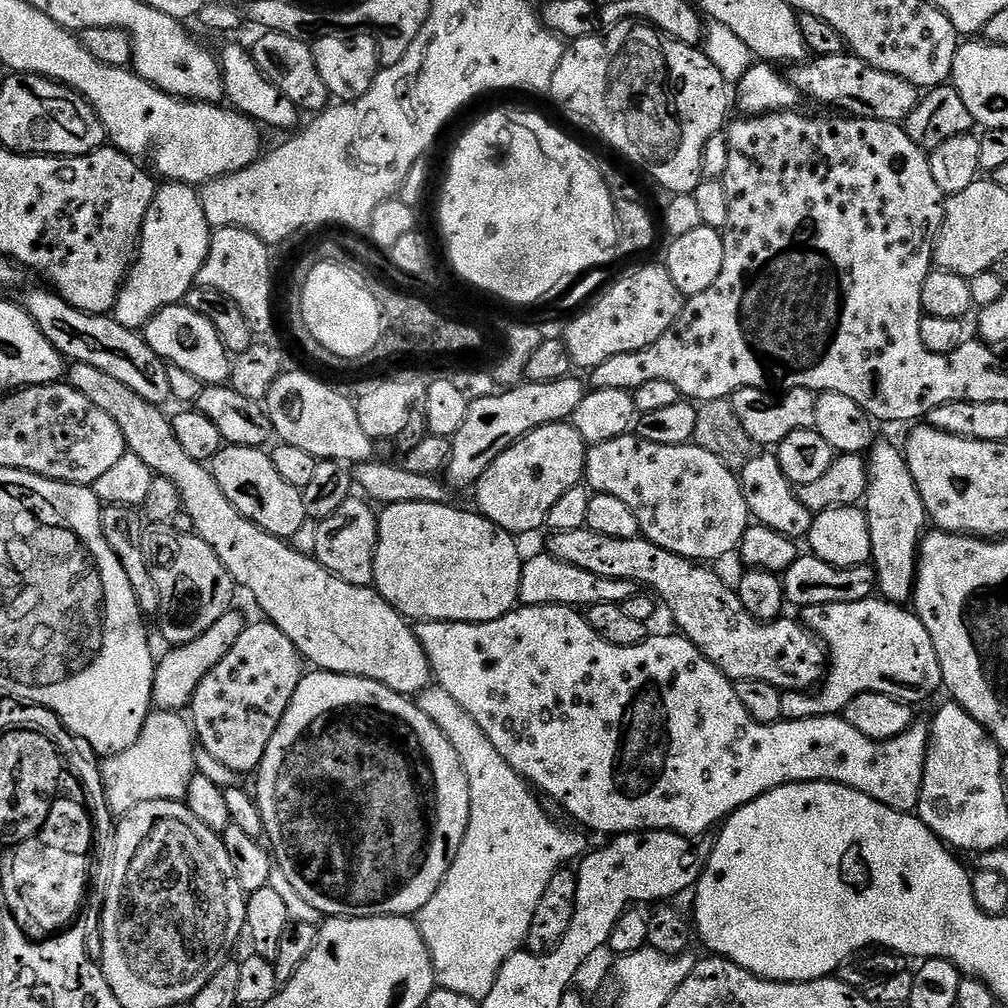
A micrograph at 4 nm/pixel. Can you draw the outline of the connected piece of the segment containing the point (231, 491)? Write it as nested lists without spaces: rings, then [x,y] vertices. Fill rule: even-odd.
[[[233,444],[221,447],[220,452],[210,461],[210,471],[218,486],[222,486],[222,494],[226,494],[236,509],[262,530],[277,536],[279,540],[287,541],[291,541],[292,536],[302,530],[308,519],[303,491],[290,486],[290,482],[280,477],[271,455],[264,448]]]

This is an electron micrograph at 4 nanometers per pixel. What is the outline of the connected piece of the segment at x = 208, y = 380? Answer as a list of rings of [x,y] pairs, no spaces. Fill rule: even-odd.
[[[183,303],[171,304],[163,308],[149,324],[144,325],[142,335],[150,349],[161,357],[168,366],[178,366],[194,374],[194,378],[203,384],[228,384],[232,378],[233,357],[228,347],[218,338],[218,330],[214,330],[210,318],[202,318],[194,310],[185,308]]]

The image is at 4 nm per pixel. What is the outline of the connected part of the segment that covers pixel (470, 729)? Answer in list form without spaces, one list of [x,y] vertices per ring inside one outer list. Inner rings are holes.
[[[429,686],[419,693],[418,703],[422,714],[426,714],[426,718],[430,718],[430,722],[434,722],[434,726],[438,726],[438,730],[442,730],[442,734],[446,734],[446,738],[450,742],[450,746],[454,746],[454,754],[458,754],[458,762],[462,762],[462,770],[466,774],[466,782],[470,782],[470,822],[466,830],[466,838],[462,842],[462,846],[458,850],[458,854],[452,860],[450,870],[446,874],[446,878],[438,886],[438,890],[430,898],[430,902],[426,902],[426,906],[422,906],[422,910],[417,912],[414,919],[422,938],[428,947],[428,953],[432,959],[432,970],[436,973],[436,984],[446,990],[456,991],[458,994],[469,996],[477,1002],[483,1000],[486,994],[490,994],[490,990],[496,981],[496,975],[499,974],[500,968],[518,951],[525,947],[528,932],[532,928],[534,922],[534,914],[538,910],[538,902],[542,902],[542,894],[546,894],[546,886],[550,886],[550,878],[554,878],[554,874],[561,868],[571,865],[577,858],[583,857],[586,852],[584,848],[584,840],[580,836],[571,836],[568,832],[563,832],[550,817],[544,813],[542,805],[536,801],[533,789],[527,780],[523,780],[521,776],[515,772],[506,762],[506,758],[502,758],[502,754],[498,754],[498,750],[494,750],[494,742],[490,742],[490,738],[486,738],[486,734],[482,734],[482,730],[478,726],[478,722],[474,722],[474,718],[470,718],[470,714],[466,714],[466,710],[462,710],[462,705],[456,701],[450,694],[446,694],[446,690],[442,690],[439,686]]]

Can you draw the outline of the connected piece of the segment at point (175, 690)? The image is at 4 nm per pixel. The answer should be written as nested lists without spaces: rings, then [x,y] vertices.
[[[233,610],[222,614],[202,638],[198,638],[189,644],[178,644],[167,649],[168,653],[159,657],[154,674],[154,686],[152,687],[152,702],[159,711],[183,713],[191,705],[194,698],[194,690],[198,690],[198,682],[234,650],[234,642],[242,638],[242,630],[246,627],[246,619],[239,610]]]

